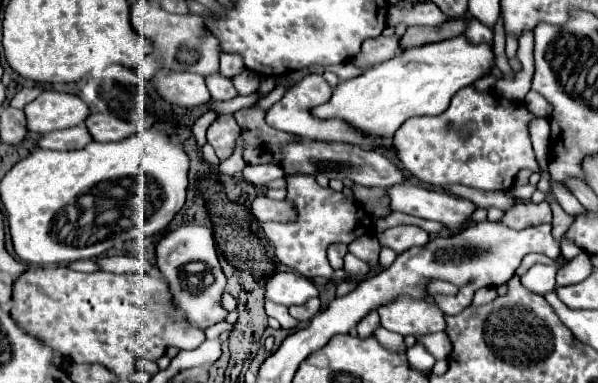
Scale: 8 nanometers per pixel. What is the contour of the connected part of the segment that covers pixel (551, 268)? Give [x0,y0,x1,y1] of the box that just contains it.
[521,257,569,295]

